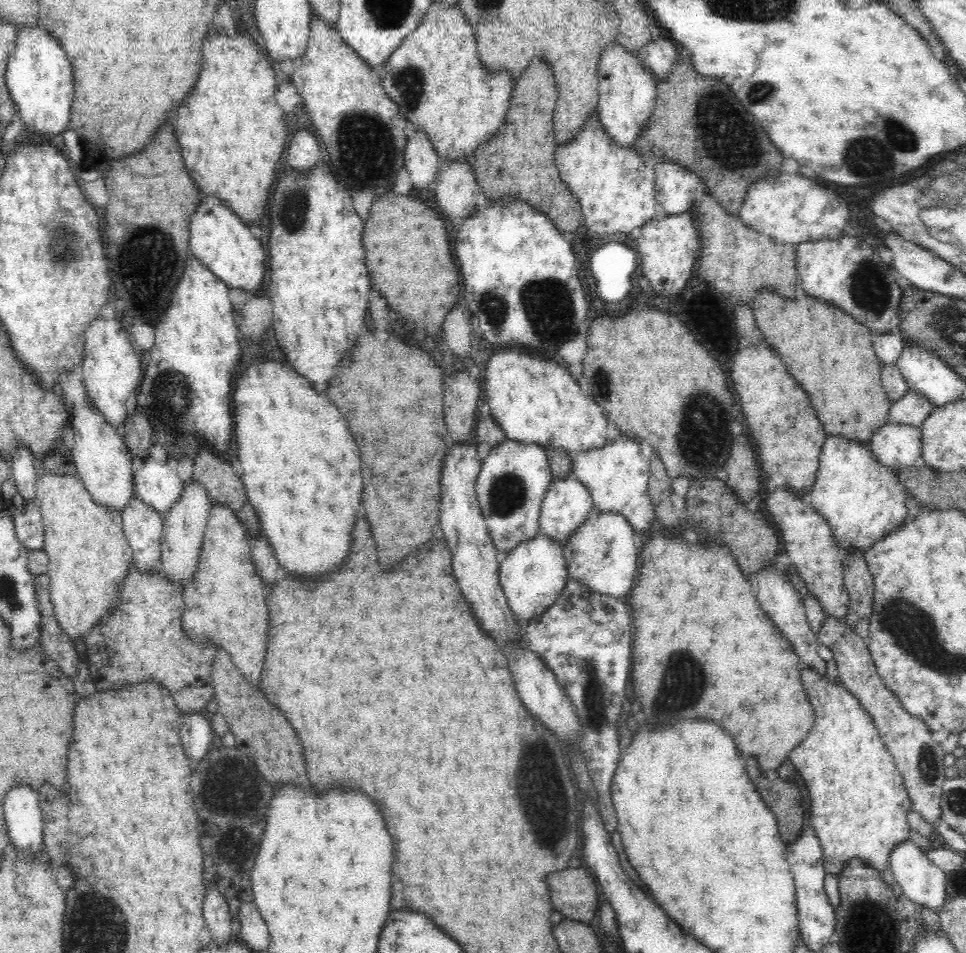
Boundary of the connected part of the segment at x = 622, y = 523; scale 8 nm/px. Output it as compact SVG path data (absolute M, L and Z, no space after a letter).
M592 508L588 518L573 531L563 548L567 574L594 593L626 599L635 584L640 564L640 553L634 546L634 532L632 525L623 515L611 511L598 512Z

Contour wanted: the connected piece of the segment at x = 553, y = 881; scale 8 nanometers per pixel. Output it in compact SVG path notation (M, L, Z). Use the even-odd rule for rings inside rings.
M570 868L548 876L551 904L572 921L596 926L598 890L593 876L584 868Z

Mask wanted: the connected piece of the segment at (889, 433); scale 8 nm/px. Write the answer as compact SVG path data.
M888 420L884 426L878 427L870 440L874 457L884 467L900 472L905 467L912 467L921 463L921 429L908 424L895 423Z

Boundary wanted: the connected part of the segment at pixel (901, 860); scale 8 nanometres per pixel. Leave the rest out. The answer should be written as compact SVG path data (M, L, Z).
M910 840L893 848L889 854L889 869L894 873L895 882L901 887L903 895L918 907L926 907L937 912L945 905L947 874L939 870L930 859L914 846Z

